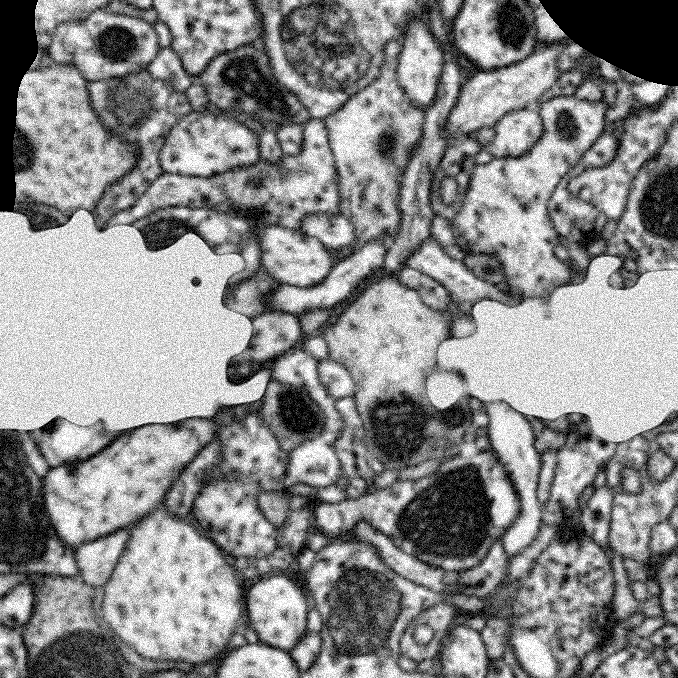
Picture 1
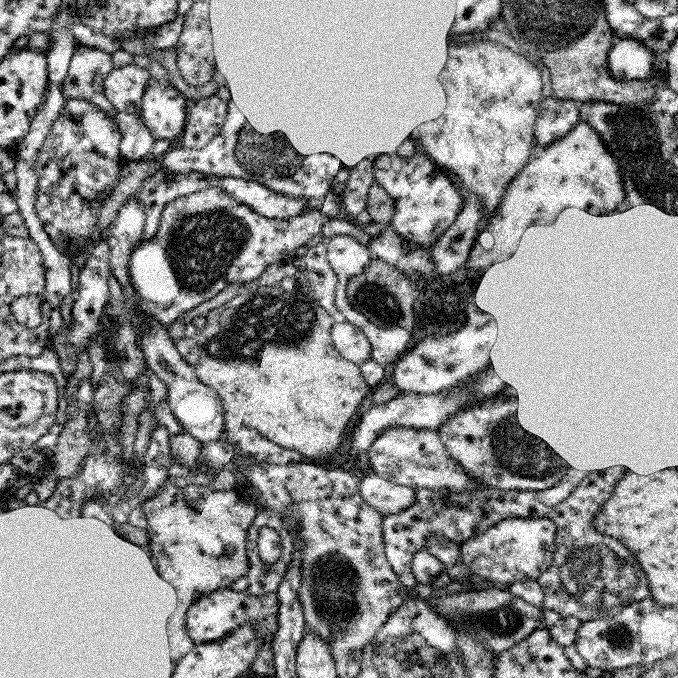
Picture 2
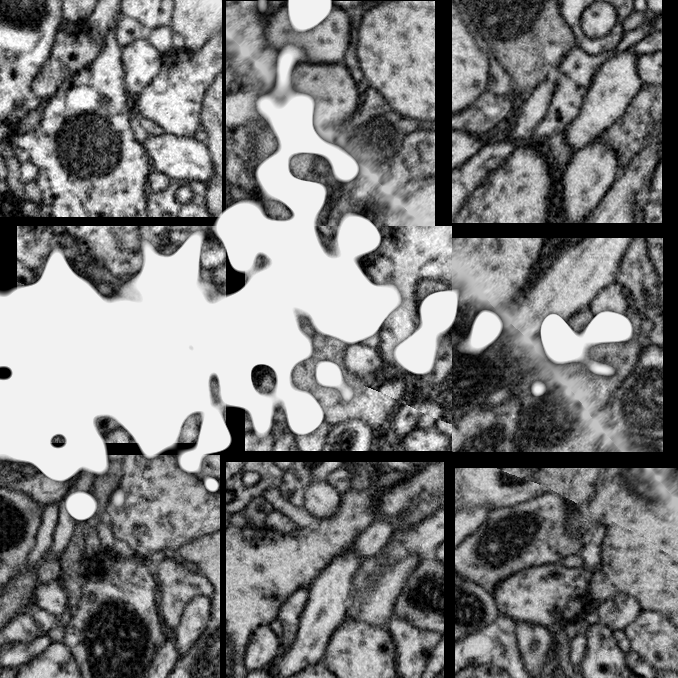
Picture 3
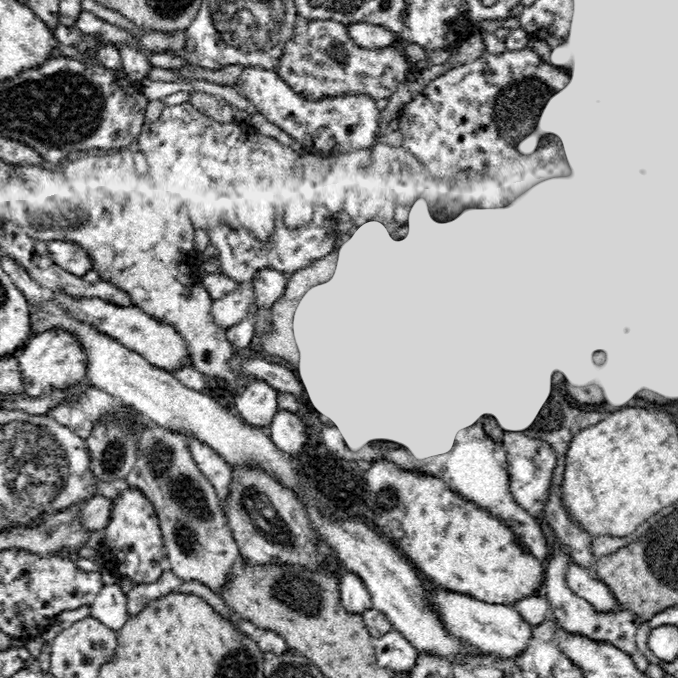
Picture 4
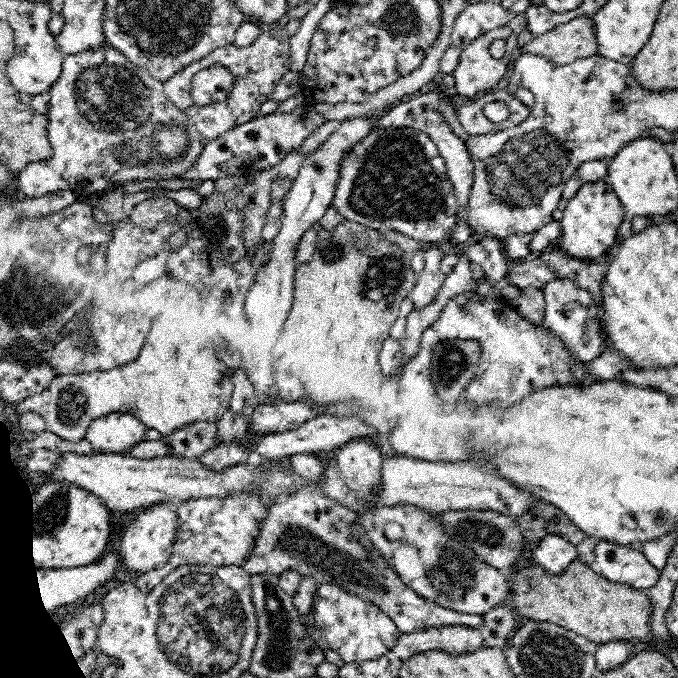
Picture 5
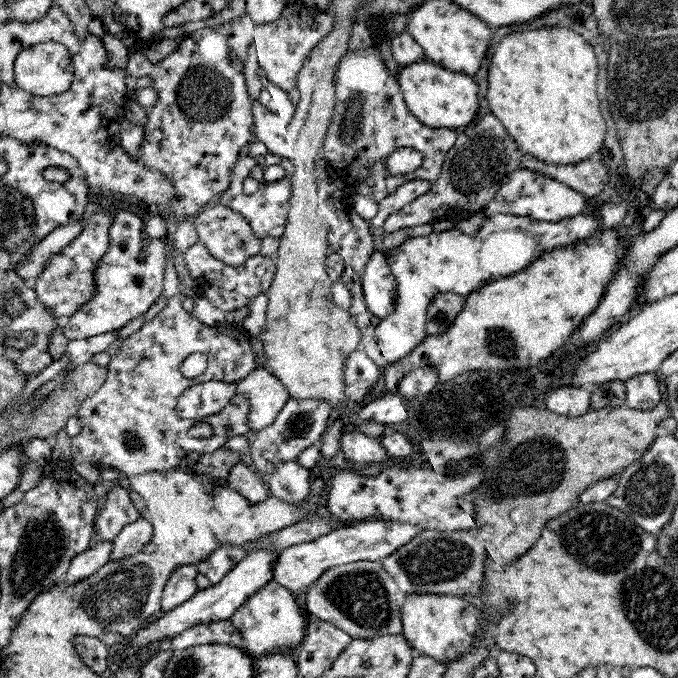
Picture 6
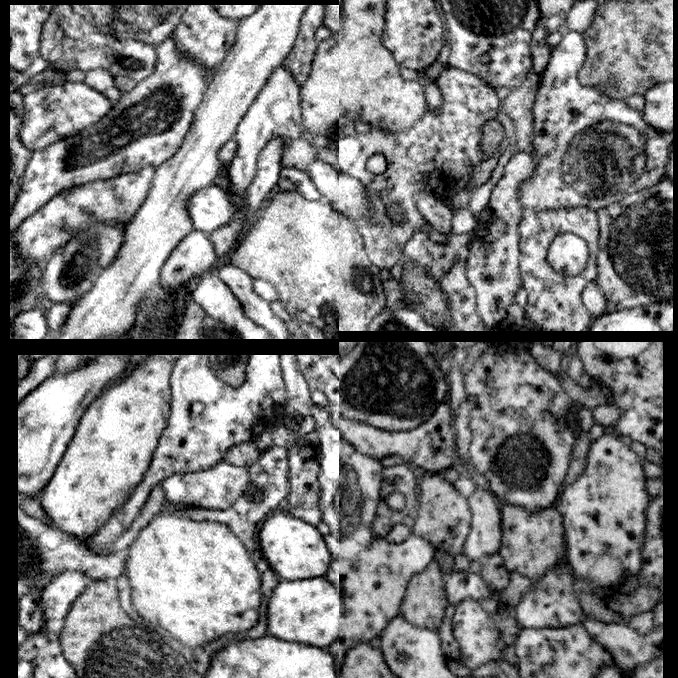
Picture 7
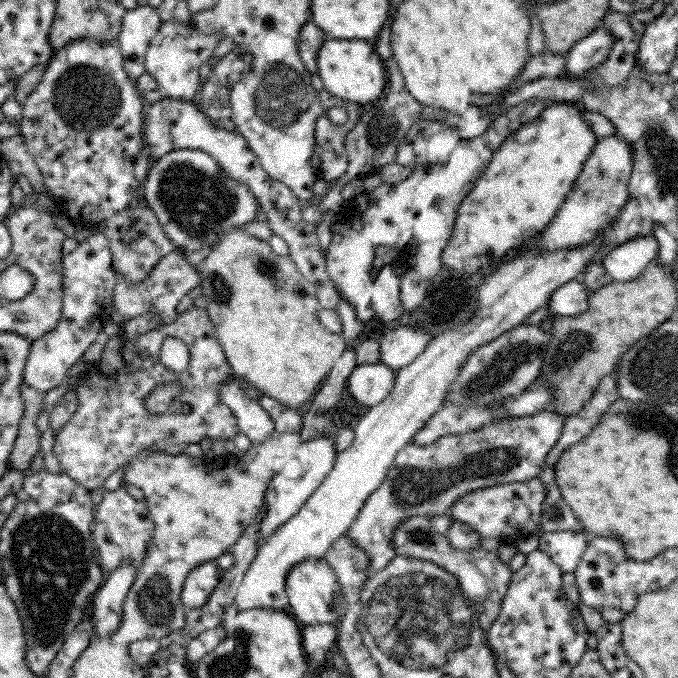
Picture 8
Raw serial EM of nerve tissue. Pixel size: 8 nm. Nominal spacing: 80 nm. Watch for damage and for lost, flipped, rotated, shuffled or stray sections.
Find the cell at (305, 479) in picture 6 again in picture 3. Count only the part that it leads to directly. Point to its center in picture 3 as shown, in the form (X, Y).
(323, 500)

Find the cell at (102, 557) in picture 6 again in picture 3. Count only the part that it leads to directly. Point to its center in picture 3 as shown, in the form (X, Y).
(166, 660)

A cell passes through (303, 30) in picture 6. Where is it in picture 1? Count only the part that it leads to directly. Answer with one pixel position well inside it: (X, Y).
(463, 656)

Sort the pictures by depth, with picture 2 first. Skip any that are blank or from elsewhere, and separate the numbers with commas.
2, 1, 5, 7, 8, 4, 3, 6

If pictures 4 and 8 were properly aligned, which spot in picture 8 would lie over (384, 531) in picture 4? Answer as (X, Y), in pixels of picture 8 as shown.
(504, 264)

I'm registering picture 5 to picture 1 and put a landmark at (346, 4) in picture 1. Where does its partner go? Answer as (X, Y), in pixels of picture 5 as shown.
(159, 644)

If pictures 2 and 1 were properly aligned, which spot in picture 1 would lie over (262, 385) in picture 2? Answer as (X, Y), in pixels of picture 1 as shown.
(426, 350)

